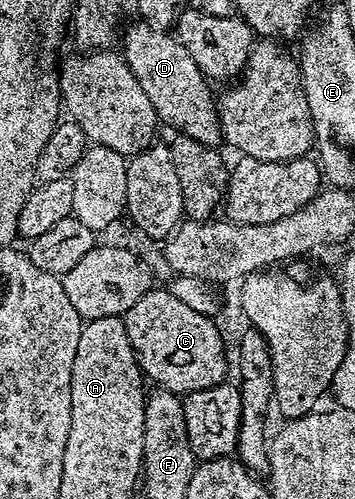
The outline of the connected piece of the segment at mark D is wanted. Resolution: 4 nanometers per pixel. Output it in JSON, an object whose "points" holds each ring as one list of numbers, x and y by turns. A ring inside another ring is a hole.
{"points":[[141,19,136,20,136,25,130,25,126,26,121,37,121,56,133,71,137,83,141,83,141,91,149,95,149,103,153,103,153,111,159,116,160,122,175,129,171,131,176,134,197,139,197,143,218,146,221,132,217,97,214,92,211,94,212,86,197,63,193,63,189,51,181,47,178,37,155,29]]}

